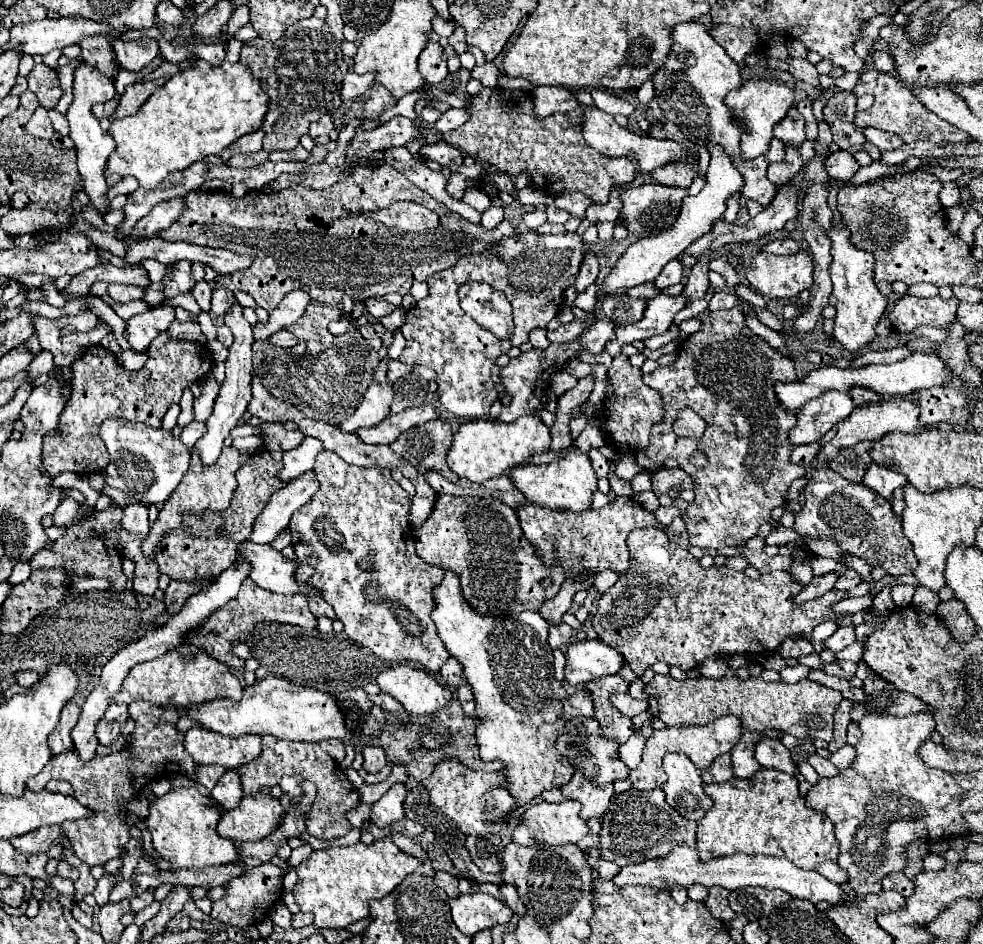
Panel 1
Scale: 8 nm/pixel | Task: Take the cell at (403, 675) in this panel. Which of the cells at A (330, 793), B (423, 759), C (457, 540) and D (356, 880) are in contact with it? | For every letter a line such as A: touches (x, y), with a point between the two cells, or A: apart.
A: apart
B: touches (437, 709)
C: apart
D: apart

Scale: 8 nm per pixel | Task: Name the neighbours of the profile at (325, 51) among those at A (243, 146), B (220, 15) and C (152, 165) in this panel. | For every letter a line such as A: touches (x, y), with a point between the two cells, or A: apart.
A: touches (262, 139)
B: apart
C: touches (260, 85)

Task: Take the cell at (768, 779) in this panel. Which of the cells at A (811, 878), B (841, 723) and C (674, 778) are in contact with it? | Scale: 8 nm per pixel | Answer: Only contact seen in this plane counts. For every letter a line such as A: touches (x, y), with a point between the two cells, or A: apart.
A: touches (769, 855)
B: apart
C: touches (710, 799)

